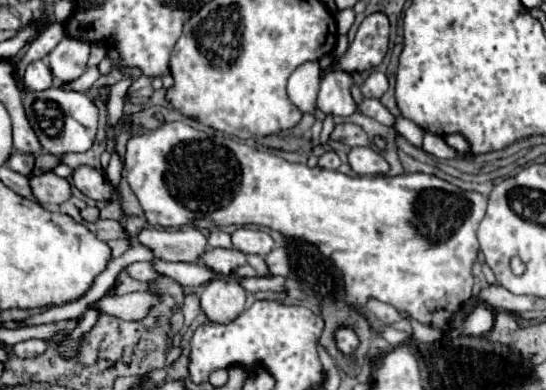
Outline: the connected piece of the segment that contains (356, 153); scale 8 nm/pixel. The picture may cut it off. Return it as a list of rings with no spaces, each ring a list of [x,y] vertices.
[[[353,147],[347,155],[347,161],[357,175],[377,175],[387,173],[389,169],[387,161],[371,147]]]

